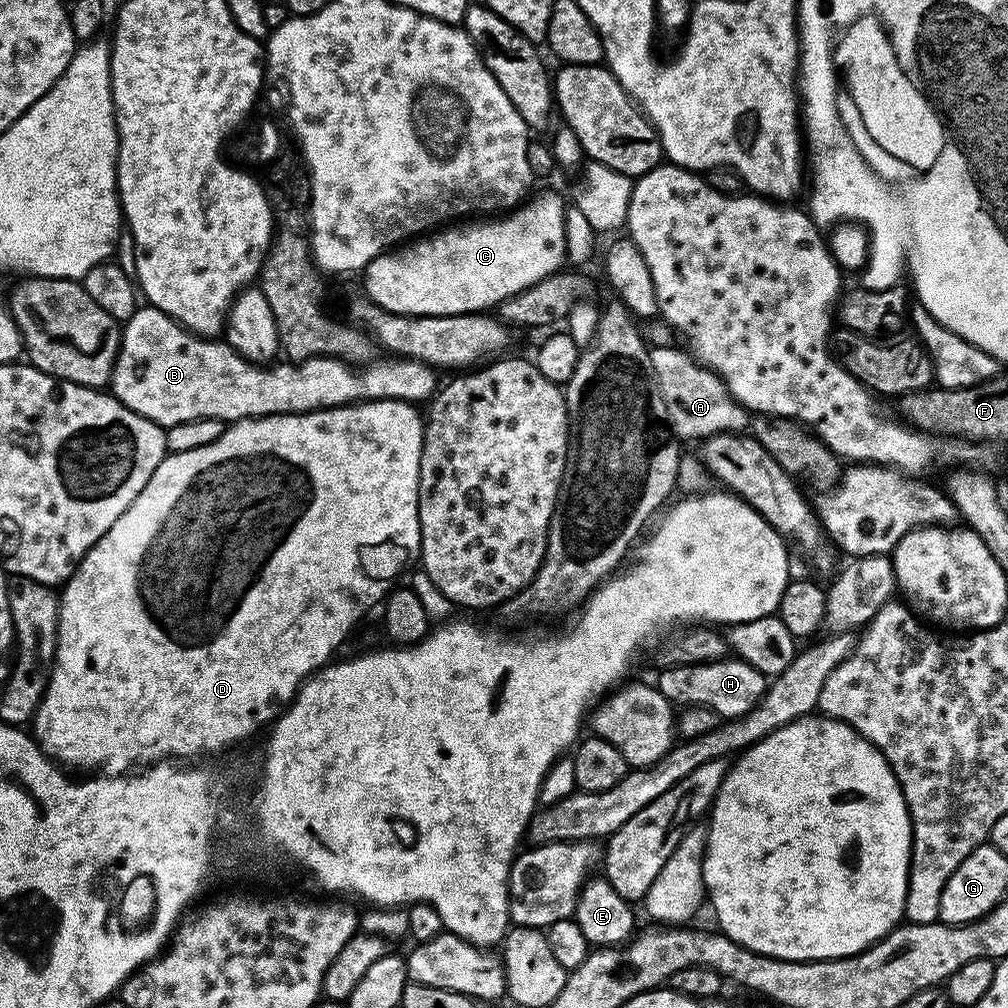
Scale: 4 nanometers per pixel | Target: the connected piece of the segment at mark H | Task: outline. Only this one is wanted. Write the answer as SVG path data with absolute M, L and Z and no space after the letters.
M725 658L709 664L665 668L659 675L659 690L673 706L689 708L702 706L714 710L724 720L733 720L736 716L746 714L746 710L750 710L760 701L769 685L769 681L761 672L754 670L754 666L739 658Z

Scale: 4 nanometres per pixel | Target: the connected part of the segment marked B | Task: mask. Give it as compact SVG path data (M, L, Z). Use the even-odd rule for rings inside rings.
M151 306L137 307L136 313L130 317L123 325L120 334L120 353L116 356L116 365L112 371L112 378L110 381L111 395L116 399L121 400L123 404L130 410L134 410L142 418L152 420L159 424L161 428L168 429L178 422L190 422L198 418L218 418L225 422L235 422L243 420L250 416L299 416L302 412L318 412L321 408L342 408L346 404L355 404L357 402L367 402L369 400L406 400L409 402L424 402L431 401L432 397L438 391L438 383L436 384L437 369L430 364L426 364L420 360L409 358L388 358L390 360L373 359L367 366L353 367L353 365L343 361L337 360L334 356L315 356L309 360L292 363L281 362L273 363L271 366L261 366L258 364L249 364L244 357L237 354L227 342L221 342L216 338L205 338L198 336L194 332L189 332L188 329L182 327L176 320L171 320L162 310Z

